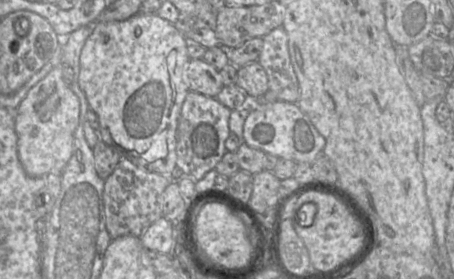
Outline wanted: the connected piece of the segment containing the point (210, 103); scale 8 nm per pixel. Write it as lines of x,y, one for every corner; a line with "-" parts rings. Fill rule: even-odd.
189,91
181,107
177,127
177,169
183,176
200,180
207,172
215,169
227,152
225,142
231,134
229,129
231,111
216,97

